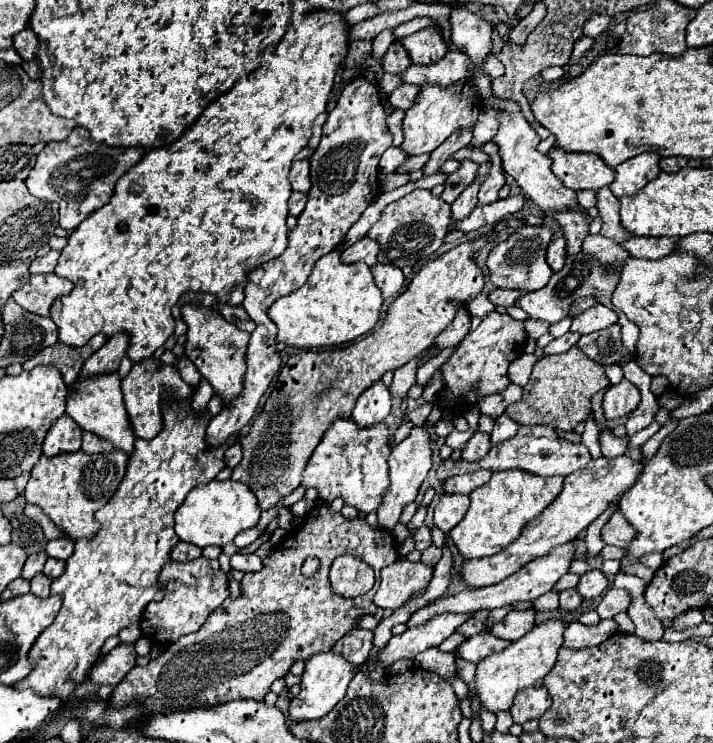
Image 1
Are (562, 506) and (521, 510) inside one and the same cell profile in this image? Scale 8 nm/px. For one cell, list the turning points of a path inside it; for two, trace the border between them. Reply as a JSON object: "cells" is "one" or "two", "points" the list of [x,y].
{"cells":"two","points":[[522,530],[526,527],[526,524],[534,521],[534,518],[537,518],[546,509],[546,506],[549,506],[558,497],[563,487]]}

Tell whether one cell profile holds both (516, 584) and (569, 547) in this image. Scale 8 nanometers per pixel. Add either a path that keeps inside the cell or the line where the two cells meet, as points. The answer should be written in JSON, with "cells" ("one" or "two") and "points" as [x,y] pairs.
{"cells":"one","points":[[519,587]]}

